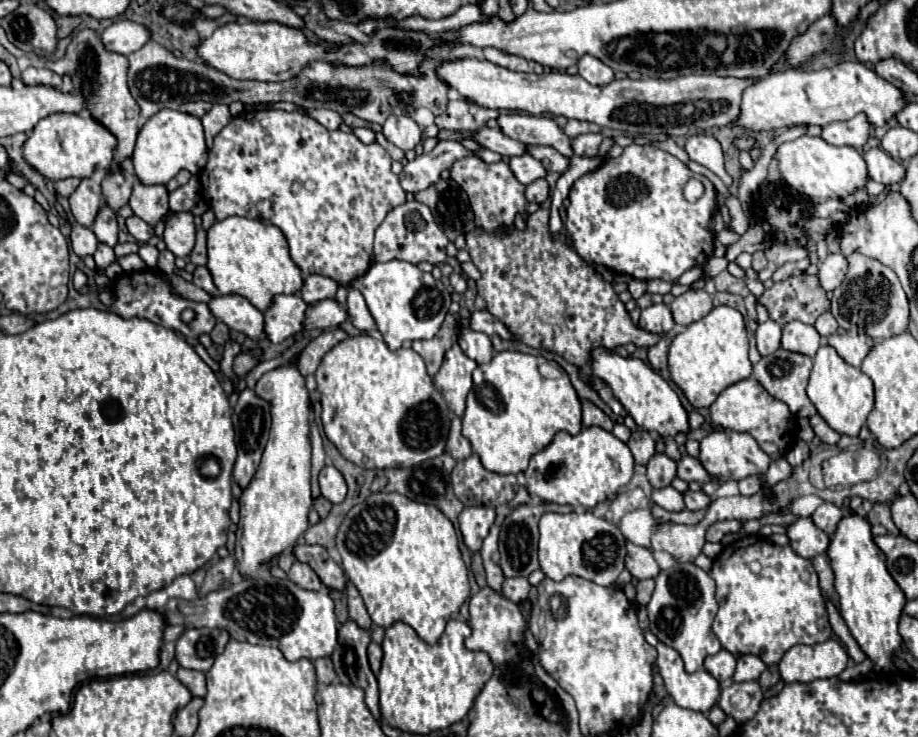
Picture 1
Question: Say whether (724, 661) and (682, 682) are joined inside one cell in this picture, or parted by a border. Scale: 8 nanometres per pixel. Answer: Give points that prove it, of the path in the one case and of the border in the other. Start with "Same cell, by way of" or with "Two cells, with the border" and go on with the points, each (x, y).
Two cells, with the border (704, 669), (707, 670), (707, 672), (709, 672), (711, 676), (714, 676), (721, 684), (723, 684)

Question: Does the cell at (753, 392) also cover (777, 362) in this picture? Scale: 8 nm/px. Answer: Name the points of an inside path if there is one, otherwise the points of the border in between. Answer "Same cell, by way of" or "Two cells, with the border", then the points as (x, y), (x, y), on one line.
Two cells, with the border (752, 377), (755, 377), (755, 380), (773, 398), (784, 402), (791, 409), (794, 417), (797, 418)

